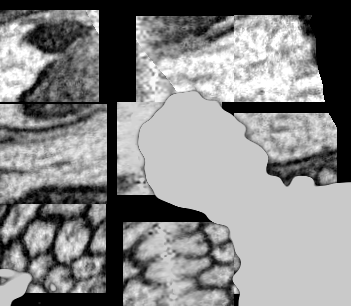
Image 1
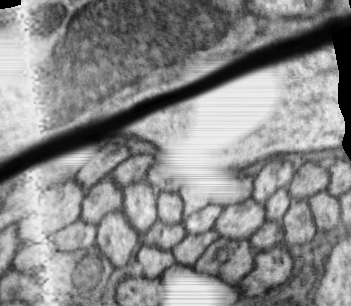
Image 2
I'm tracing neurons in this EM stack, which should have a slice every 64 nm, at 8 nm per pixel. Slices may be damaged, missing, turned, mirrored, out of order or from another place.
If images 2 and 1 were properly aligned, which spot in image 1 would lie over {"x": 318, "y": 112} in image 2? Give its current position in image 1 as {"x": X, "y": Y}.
{"x": 315, "y": 123}

